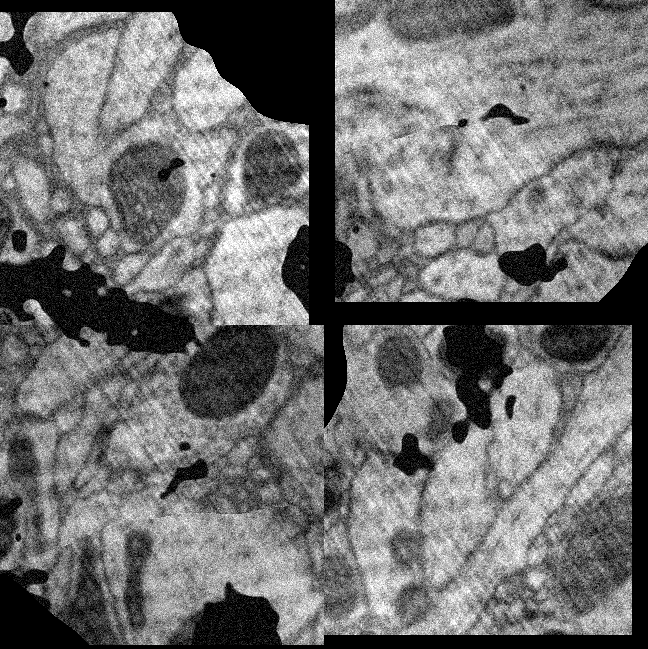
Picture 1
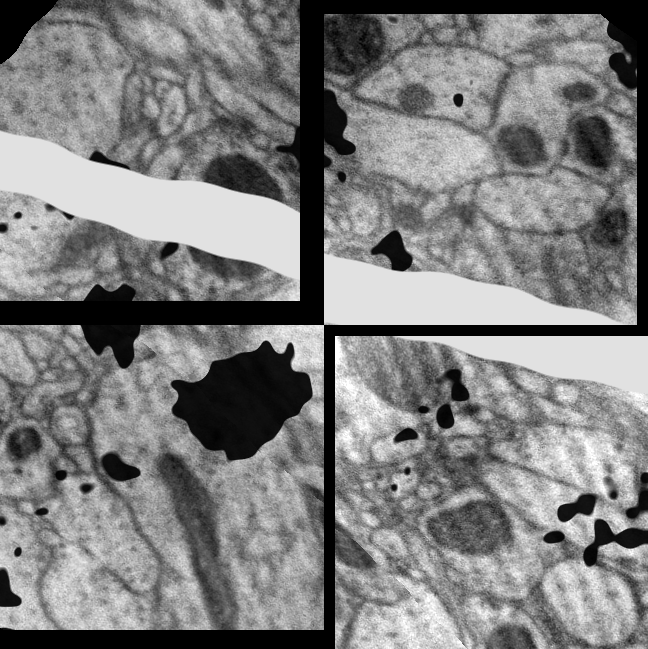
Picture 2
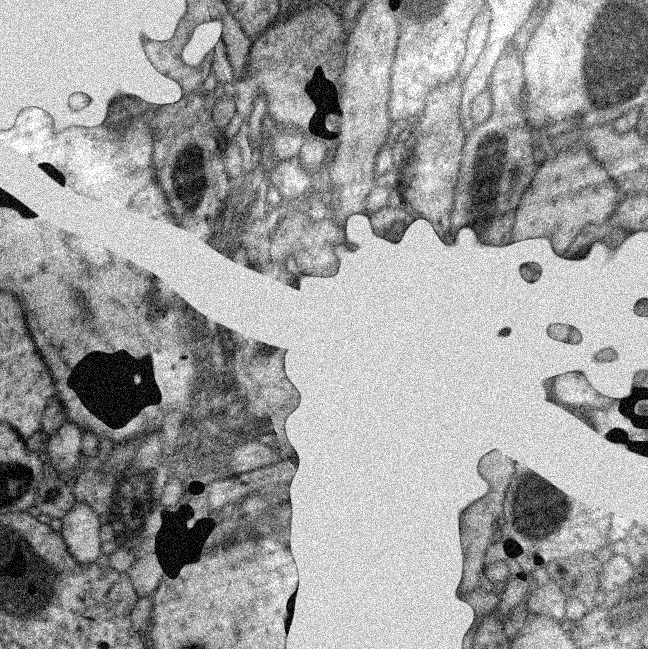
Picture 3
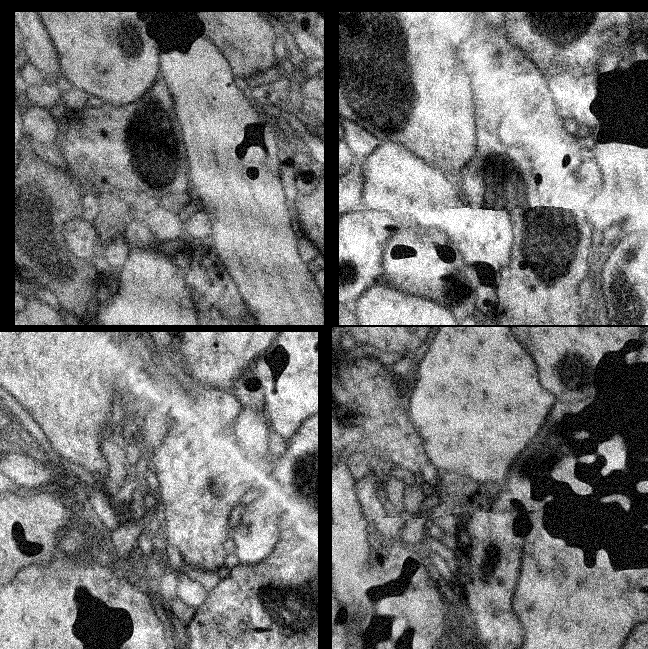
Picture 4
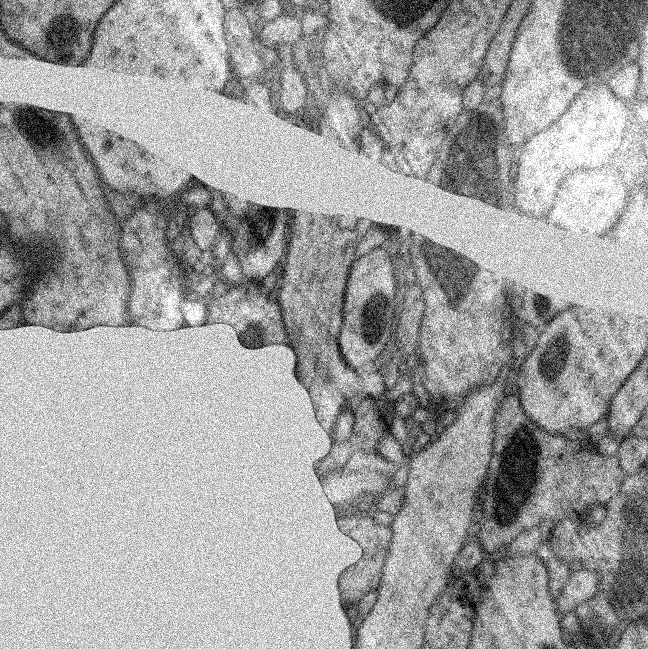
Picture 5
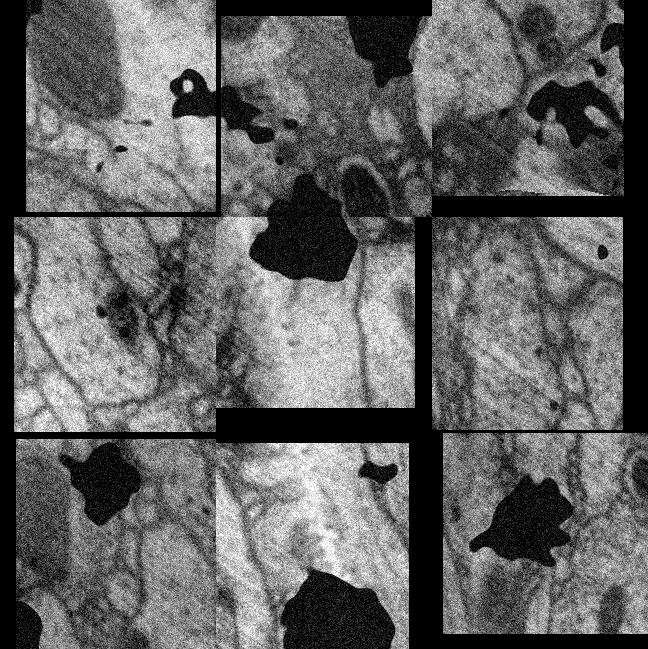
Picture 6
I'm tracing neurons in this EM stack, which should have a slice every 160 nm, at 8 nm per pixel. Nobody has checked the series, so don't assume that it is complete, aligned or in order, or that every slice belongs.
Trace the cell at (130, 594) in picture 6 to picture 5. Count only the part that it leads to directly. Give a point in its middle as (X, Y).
(580, 585)

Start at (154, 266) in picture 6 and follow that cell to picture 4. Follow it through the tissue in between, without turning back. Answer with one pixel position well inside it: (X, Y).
(423, 262)

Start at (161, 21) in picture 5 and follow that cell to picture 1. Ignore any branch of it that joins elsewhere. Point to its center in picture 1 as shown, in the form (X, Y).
(272, 276)

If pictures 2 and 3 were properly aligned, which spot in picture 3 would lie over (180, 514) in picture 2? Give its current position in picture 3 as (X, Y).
(66, 316)

